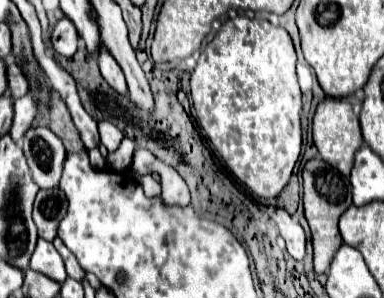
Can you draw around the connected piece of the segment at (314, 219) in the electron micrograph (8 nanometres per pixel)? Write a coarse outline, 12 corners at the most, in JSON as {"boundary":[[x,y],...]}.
{"boundary":[[321,157],[303,167],[313,265],[325,273],[343,239],[337,229],[351,185]]}

